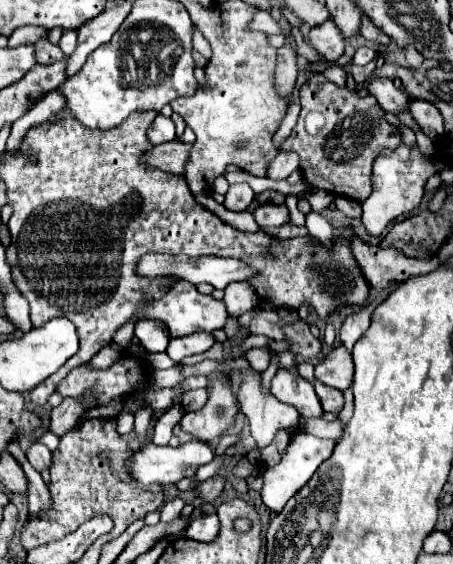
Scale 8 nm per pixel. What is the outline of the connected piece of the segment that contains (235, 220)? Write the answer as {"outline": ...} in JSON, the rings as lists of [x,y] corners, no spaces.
{"outline":[[[210,192],[208,194],[200,194],[200,198],[196,198],[196,200],[200,204],[204,204],[204,206],[208,206],[214,214],[218,214],[226,224],[234,226],[236,230],[242,230],[242,232],[258,232],[260,230],[260,226],[254,222],[254,216],[252,216],[250,210],[246,210],[246,212],[230,212],[222,204],[214,202]]]}

